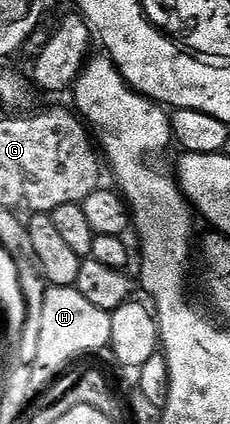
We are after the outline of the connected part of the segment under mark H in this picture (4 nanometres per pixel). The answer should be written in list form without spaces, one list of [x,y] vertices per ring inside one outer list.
[[[75,286],[71,288],[53,288],[46,290],[46,303],[42,306],[42,334],[38,338],[38,354],[31,364],[30,392],[42,391],[67,364],[75,362],[79,356],[88,356],[91,352],[100,352],[110,345],[110,322],[112,313],[98,310],[87,298],[78,294]]]

